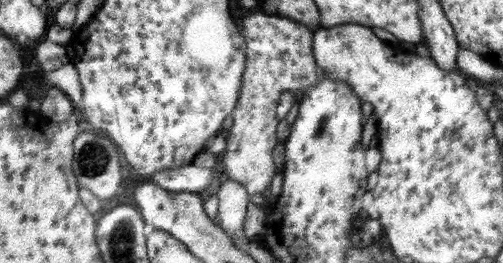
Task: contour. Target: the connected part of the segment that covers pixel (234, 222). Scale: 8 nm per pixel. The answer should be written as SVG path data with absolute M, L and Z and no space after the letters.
M226 178L216 193L220 207L218 209L219 225L227 231L236 246L243 245L245 241L251 241L244 233L243 223L246 218L246 208L250 199L246 188L237 181Z

